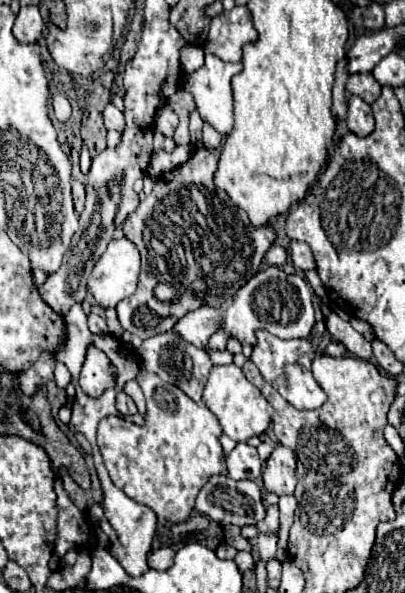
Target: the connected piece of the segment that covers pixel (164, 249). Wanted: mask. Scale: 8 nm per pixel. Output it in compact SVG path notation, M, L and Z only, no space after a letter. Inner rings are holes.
M203 147L193 151L187 163L157 177L153 193L147 195L123 223L125 237L129 237L139 247L141 275L137 291L129 297L129 307L123 309L123 305L117 305L117 315L121 327L131 333L137 333L141 339L149 339L157 333L173 329L179 319L183 319L189 311L205 303L219 307L223 301L231 299L237 293L237 289L243 287L261 269L263 255L275 243L273 227L259 227L259 229L251 227L247 213L237 205L233 205L227 193L217 191L217 187L213 185L215 169L217 169L217 157L209 149ZM157 283L169 283L177 287L179 297L171 303L159 301L153 293Z

